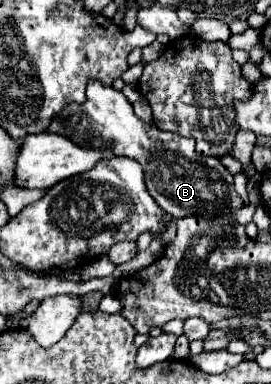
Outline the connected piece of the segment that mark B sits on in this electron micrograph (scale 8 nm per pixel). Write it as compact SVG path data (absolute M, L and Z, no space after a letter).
M89 82L87 100L83 104L65 106L65 110L53 118L47 132L61 134L79 146L107 144L111 146L113 154L137 160L145 172L147 192L173 218L183 218L189 214L215 218L215 214L229 214L243 206L233 188L233 176L225 170L219 158L199 156L195 152L193 138L145 124L135 116L127 98L103 82Z

